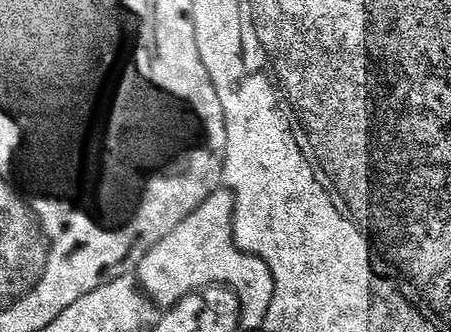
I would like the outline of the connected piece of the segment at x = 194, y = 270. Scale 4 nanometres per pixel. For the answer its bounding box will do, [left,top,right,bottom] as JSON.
[137,192,251,307]

